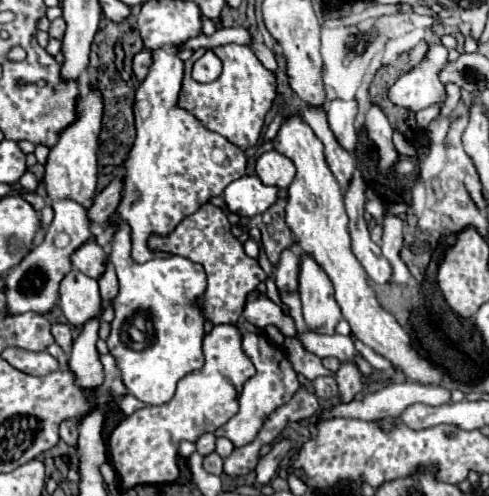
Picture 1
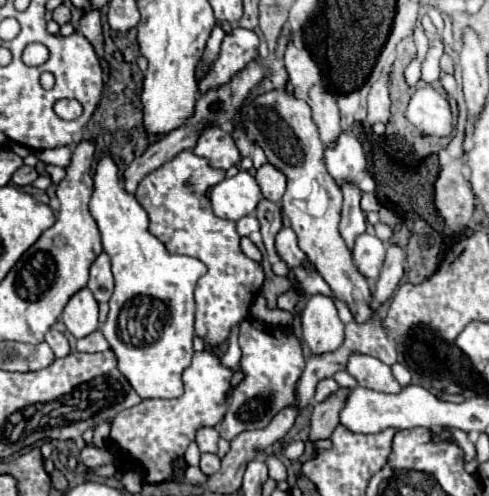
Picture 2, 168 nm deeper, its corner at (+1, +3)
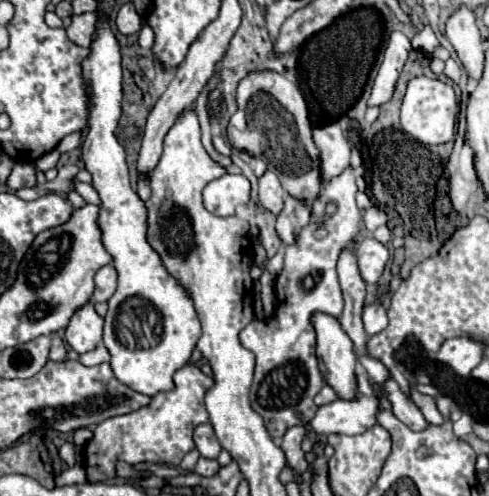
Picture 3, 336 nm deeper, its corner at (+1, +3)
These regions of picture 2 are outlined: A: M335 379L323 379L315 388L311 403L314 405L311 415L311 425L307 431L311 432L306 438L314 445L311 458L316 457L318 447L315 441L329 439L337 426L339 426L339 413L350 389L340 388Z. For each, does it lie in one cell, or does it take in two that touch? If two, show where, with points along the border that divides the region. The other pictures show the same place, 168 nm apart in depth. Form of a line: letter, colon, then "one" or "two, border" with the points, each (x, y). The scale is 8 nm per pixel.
A: two, border (340, 388), (331, 396), (313, 404)

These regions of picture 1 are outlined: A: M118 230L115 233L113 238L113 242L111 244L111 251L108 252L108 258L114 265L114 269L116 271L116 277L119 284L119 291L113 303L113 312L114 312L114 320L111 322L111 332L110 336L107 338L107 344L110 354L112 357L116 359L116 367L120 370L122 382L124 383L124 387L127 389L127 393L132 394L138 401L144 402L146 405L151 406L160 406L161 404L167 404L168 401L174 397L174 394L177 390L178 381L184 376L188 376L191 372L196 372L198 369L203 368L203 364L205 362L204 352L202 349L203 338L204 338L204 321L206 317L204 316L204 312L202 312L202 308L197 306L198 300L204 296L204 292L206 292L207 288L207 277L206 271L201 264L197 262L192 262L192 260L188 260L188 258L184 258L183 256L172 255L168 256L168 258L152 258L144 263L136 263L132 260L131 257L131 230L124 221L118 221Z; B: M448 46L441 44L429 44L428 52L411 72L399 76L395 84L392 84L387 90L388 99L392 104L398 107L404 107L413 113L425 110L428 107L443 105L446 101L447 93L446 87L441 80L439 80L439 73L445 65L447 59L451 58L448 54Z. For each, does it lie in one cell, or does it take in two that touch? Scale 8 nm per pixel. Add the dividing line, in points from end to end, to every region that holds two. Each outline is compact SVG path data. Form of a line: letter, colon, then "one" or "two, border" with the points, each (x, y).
A: one
B: one

